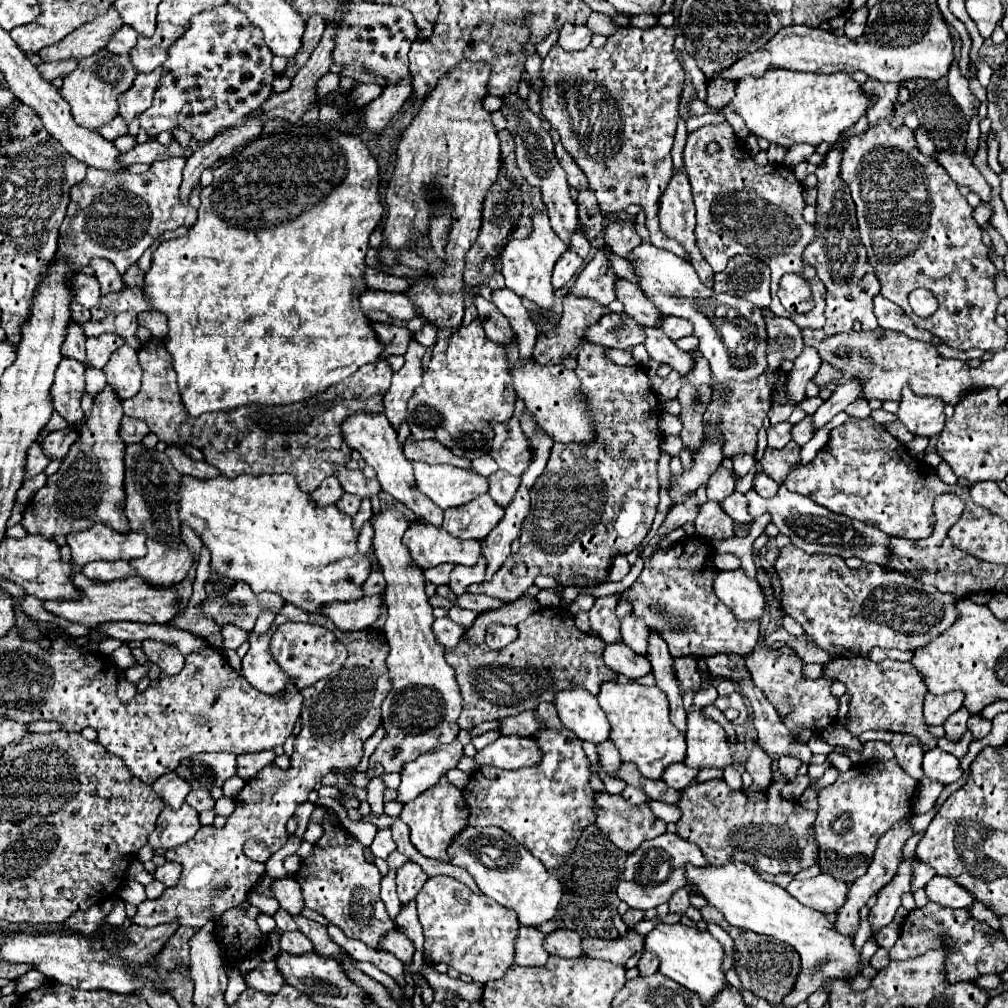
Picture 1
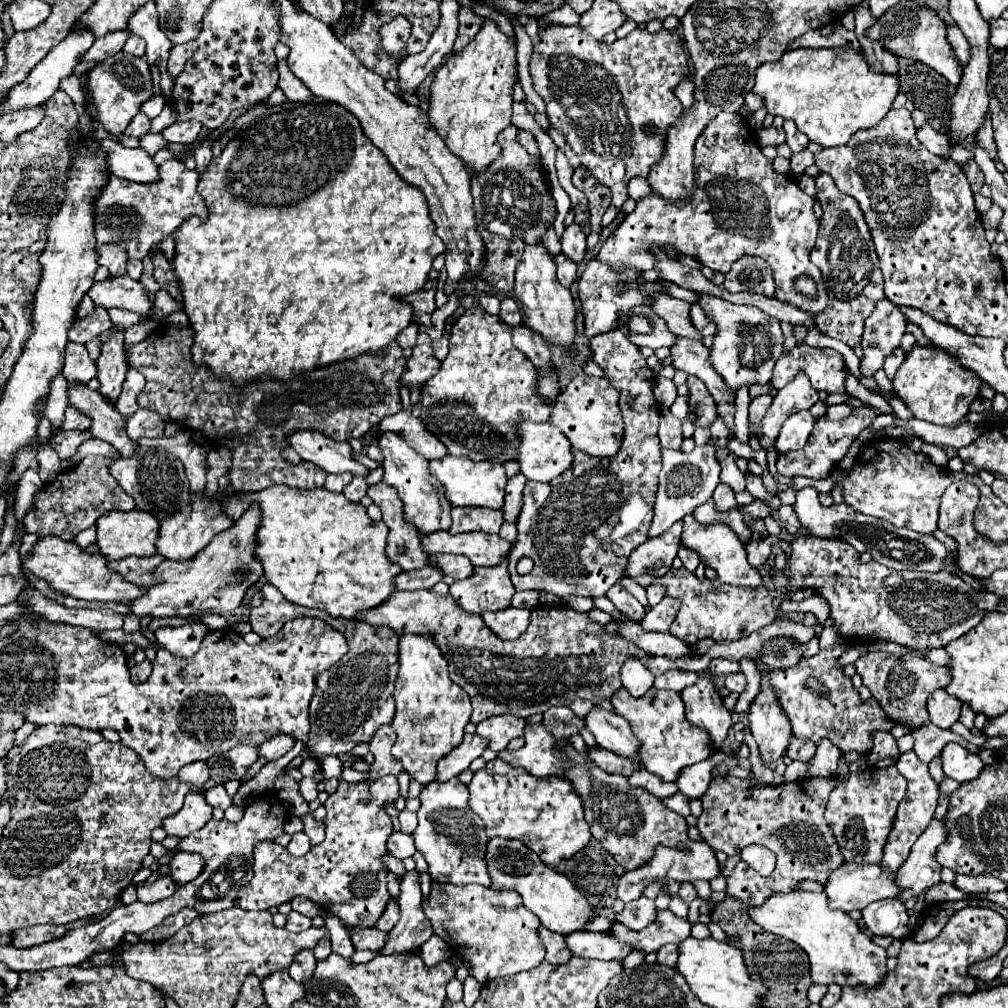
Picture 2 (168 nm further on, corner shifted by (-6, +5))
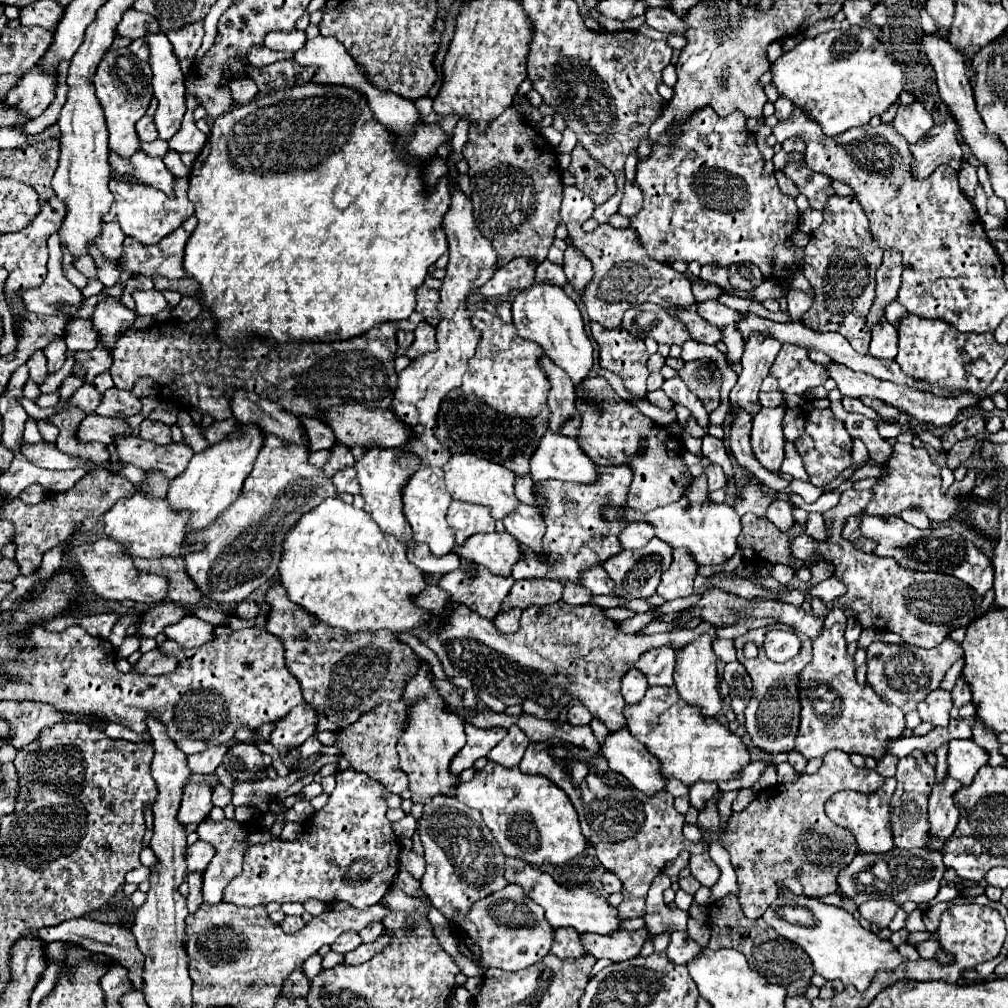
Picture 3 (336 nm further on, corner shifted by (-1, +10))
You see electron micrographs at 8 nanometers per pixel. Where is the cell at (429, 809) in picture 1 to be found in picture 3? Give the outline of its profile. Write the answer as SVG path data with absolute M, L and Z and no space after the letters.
M437 794L433 802L425 804L417 830L425 848L421 890L427 894L431 904L443 912L443 916L451 918L453 910L467 912L475 900L507 886L507 880L503 878L505 854L497 846L481 814L461 804L455 794Z

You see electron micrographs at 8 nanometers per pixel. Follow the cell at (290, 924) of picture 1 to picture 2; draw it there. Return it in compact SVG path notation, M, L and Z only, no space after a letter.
M290 911L288 921L286 921L284 927L286 927L290 933L302 933L302 931L306 931L306 929L310 927L310 917L300 915L300 913L296 913L296 911Z

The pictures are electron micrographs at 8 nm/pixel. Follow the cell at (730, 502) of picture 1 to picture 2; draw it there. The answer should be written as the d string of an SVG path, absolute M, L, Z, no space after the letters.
M756 499L754 503L750 503L750 505L746 505L746 507L742 507L744 511L748 511L750 515L754 515L756 519L766 519L766 517L770 517L772 515L772 509L764 503L764 501L760 501L760 499Z

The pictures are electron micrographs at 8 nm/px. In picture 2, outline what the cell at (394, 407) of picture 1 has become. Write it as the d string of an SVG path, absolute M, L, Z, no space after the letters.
M420 333L414 353L408 359L404 375L402 375L402 385L412 385L412 393L410 393L412 403L420 401L420 389L418 389L420 383L428 381L434 373L438 373L438 369L440 369L440 361L432 353L428 333Z

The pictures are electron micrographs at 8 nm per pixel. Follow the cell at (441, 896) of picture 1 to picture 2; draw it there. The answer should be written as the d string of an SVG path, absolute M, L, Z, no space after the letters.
M434 885L422 907L434 925L434 933L456 951L466 953L466 961L472 965L472 975L480 983L528 971L544 961L546 949L538 937L540 919L524 907L520 895L514 891L496 891L482 885Z

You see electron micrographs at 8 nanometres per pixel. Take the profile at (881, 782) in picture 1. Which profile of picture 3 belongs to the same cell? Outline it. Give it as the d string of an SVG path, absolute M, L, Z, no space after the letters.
M885 778L881 790L875 790L873 794L857 794L853 790L843 790L833 794L829 802L825 804L827 816L837 824L845 826L861 852L867 854L883 854L893 848L893 836L891 836L891 816L889 816L889 800L895 790L895 778Z

